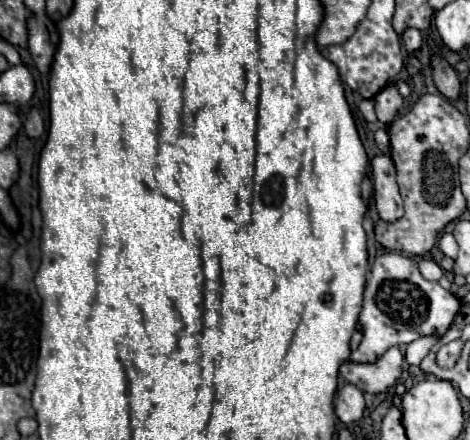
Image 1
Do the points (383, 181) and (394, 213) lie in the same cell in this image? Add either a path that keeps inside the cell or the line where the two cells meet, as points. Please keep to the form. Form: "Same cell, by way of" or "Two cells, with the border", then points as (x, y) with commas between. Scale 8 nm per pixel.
Same cell, by way of (388, 196)

